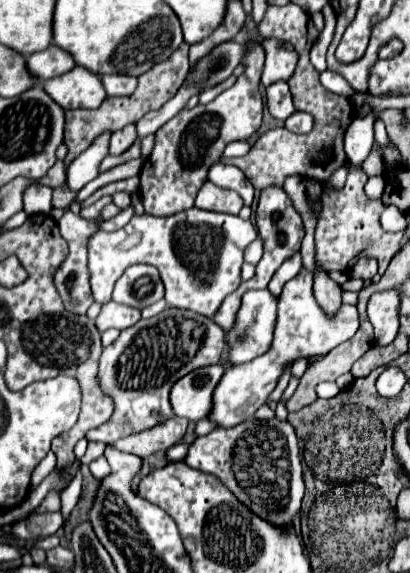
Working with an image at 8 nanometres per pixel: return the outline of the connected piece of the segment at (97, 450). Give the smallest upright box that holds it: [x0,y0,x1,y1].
[81,442,107,464]

